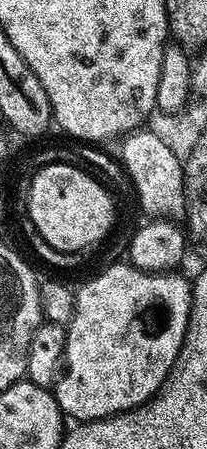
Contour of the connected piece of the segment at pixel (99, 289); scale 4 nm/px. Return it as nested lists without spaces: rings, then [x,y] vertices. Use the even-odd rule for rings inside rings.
[[[122,261],[106,271],[98,273],[94,279],[89,279],[81,288],[76,288],[76,303],[74,305],[73,319],[67,324],[65,332],[65,357],[63,360],[64,371],[55,384],[57,403],[61,406],[62,412],[70,420],[88,421],[90,419],[108,419],[111,415],[118,415],[121,411],[132,411],[134,407],[140,407],[142,403],[153,398],[157,390],[169,376],[173,363],[181,351],[181,343],[185,340],[185,326],[189,324],[189,304],[191,302],[191,283],[188,278],[177,275],[178,273],[150,273],[141,271],[139,268]]]

